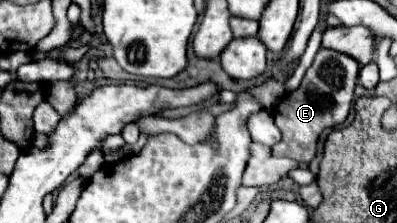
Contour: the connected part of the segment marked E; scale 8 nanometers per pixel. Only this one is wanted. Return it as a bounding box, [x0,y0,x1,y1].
[272,49,360,163]

